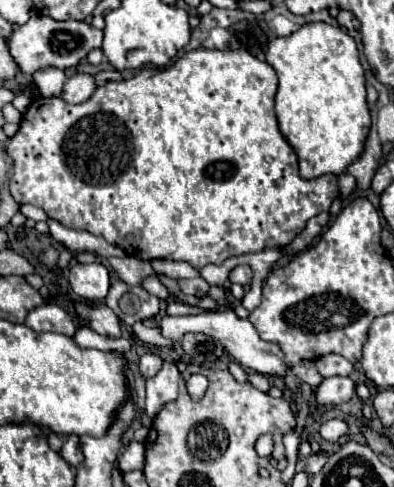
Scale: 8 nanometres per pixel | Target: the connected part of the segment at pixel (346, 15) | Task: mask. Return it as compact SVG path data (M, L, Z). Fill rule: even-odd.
M340 11L336 19L340 26L347 30L359 29L360 27L360 22L356 21L356 17L349 11Z

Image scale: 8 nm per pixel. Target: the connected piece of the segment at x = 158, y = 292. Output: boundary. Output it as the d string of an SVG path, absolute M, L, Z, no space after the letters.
M148 275L146 279L142 279L142 283L140 283L148 293L152 293L152 295L156 295L158 299L168 299L170 297L170 293L168 293L168 289L158 281L158 277L156 275Z

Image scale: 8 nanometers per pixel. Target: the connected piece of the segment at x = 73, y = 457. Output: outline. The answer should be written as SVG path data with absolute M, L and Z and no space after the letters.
M70 435L66 439L66 443L62 445L62 451L60 451L62 459L70 465L70 467L78 467L82 463L82 451L80 451L80 445L78 445L78 437L76 435Z

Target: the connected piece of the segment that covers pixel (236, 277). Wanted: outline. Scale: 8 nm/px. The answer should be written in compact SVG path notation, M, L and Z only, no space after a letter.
M248 265L234 267L232 273L230 273L230 281L232 283L240 283L240 285L248 285L252 281L252 269Z

